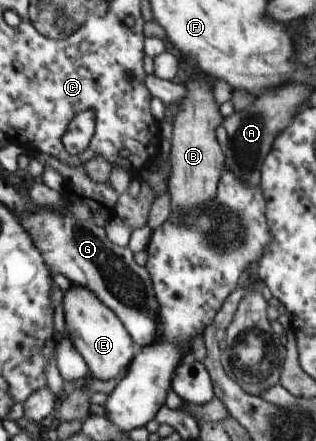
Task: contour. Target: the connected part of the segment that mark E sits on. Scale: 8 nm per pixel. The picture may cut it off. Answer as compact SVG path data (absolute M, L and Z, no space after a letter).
M70 283L63 296L60 310L64 313L66 330L74 348L88 363L90 376L98 380L119 380L129 364L137 357L138 344L122 319L98 295L88 287Z

